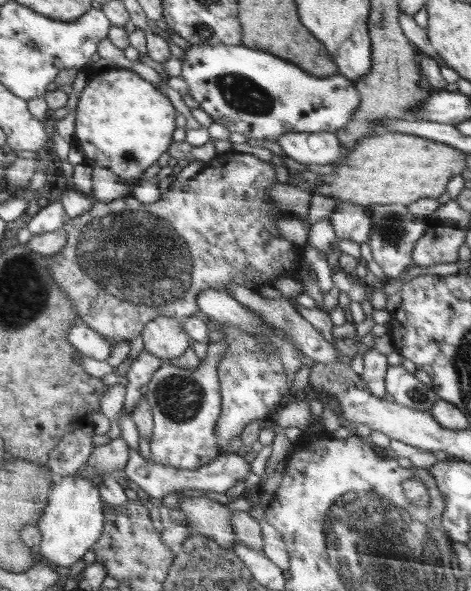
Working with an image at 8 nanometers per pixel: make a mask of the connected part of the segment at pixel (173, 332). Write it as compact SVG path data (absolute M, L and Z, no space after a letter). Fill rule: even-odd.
M161 316L151 321L149 325L143 328L141 337L143 339L144 349L147 352L152 353L156 357L159 357L165 363L172 359L177 359L181 355L184 355L189 347L189 334L183 331L184 327L181 327L181 321L176 317Z

